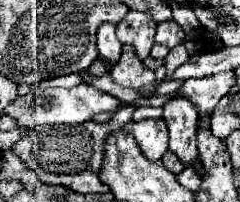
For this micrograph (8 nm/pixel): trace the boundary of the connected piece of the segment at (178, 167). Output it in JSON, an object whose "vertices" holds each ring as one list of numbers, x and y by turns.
{"vertices":[[167,151,167,153,163,155,163,159,161,159,161,161,163,161,165,169,167,169,167,171,171,171,171,173,175,173,175,175,177,175,177,173,181,173,181,171,185,169,185,165,183,165,183,163,177,159,177,155,175,155,175,153,171,153,171,151]]}

